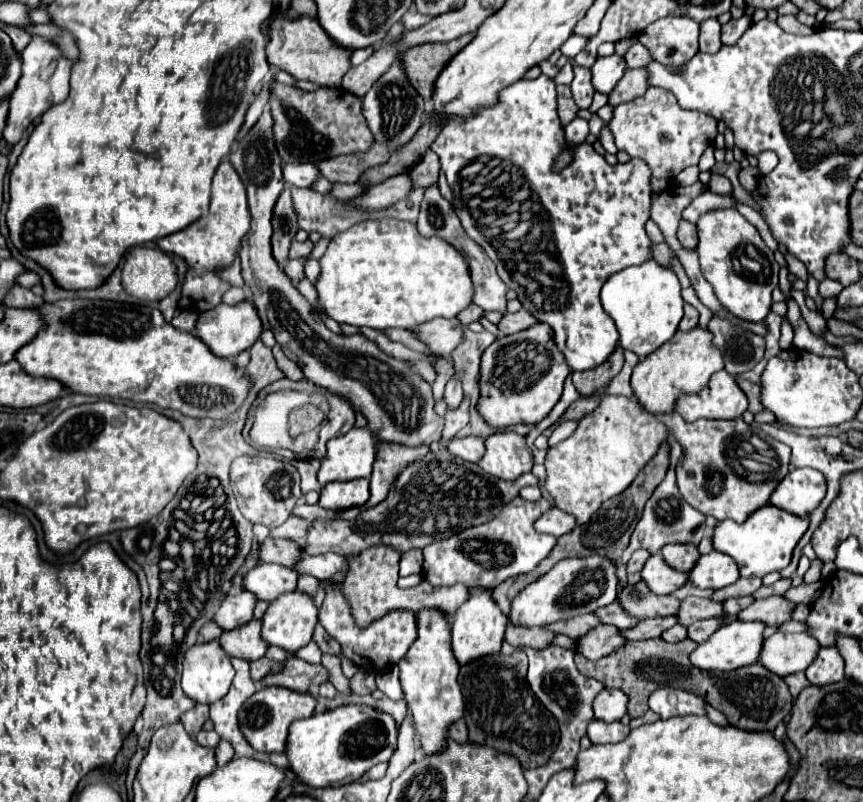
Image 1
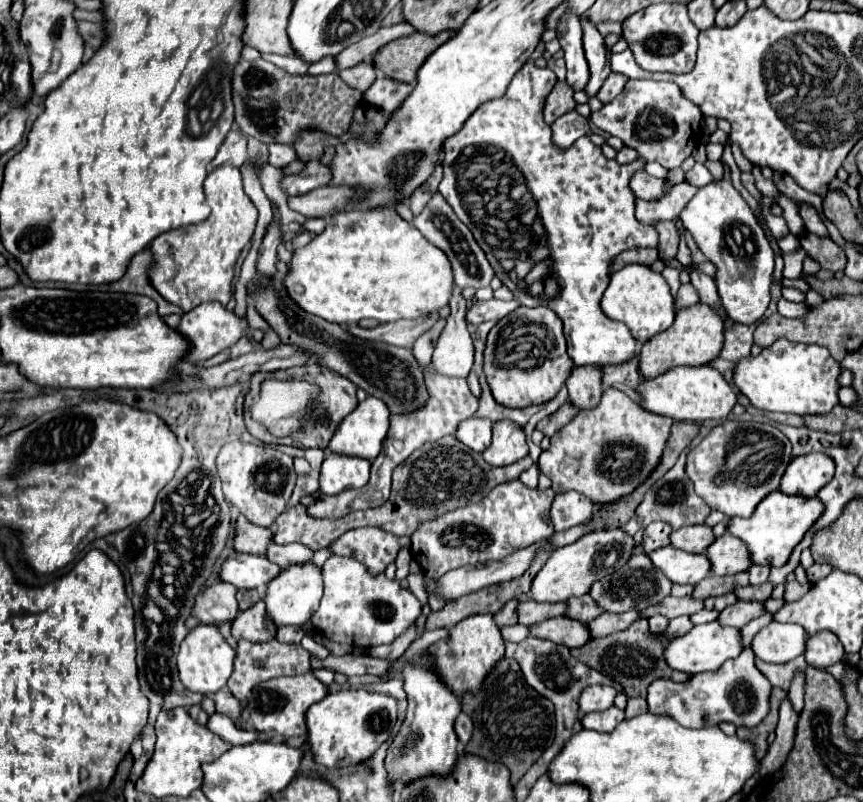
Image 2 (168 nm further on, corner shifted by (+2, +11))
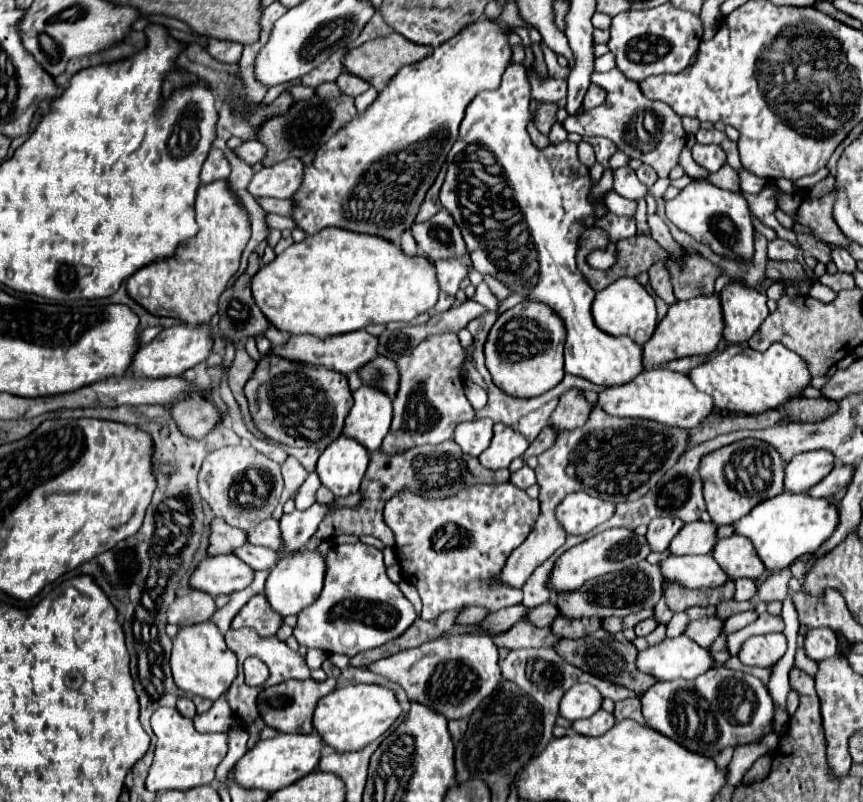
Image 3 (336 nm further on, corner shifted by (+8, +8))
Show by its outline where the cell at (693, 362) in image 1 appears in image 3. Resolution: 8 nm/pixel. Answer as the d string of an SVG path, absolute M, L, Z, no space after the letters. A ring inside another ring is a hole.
M719 294L697 296L691 300L681 300L669 306L665 318L657 324L655 334L643 346L645 368L659 368L675 358L693 356L693 354L711 354L719 340L723 338L723 314L719 304Z

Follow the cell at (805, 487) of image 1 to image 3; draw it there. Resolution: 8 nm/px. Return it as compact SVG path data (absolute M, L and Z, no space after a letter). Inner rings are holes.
M815 450L797 454L785 468L785 490L807 492L833 470L833 454L829 450Z

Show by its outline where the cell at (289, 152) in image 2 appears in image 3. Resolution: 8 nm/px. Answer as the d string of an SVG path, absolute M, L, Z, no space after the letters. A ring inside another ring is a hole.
M249 140L249 142L243 142L241 146L235 148L235 154L237 158L241 158L243 162L249 162L249 164L257 164L261 162L261 158L265 156L265 146L259 144L257 140Z

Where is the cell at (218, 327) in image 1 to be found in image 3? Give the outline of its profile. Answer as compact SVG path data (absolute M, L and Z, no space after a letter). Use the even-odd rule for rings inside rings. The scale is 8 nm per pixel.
M179 324L167 330L161 330L153 342L139 348L133 356L133 362L129 366L129 374L141 374L145 378L167 378L167 376L181 376L185 370L193 368L199 362L205 362L211 354L211 328L207 324L203 326L189 326Z

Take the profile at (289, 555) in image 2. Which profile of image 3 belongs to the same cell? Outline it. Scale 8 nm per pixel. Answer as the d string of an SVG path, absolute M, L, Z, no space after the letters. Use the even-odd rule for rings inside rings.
M253 544L239 546L237 550L233 550L233 554L253 570L269 570L277 564L277 554L263 546L253 546Z

